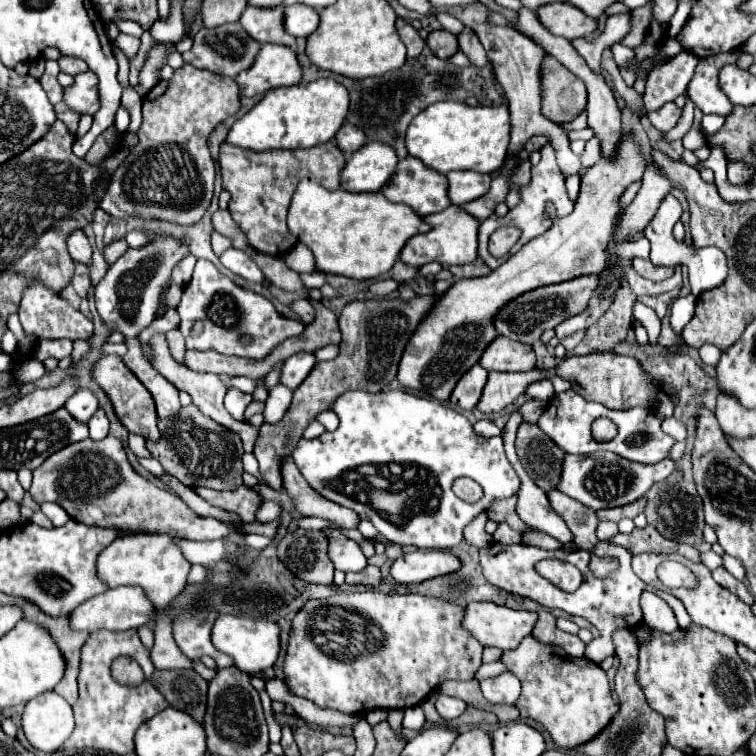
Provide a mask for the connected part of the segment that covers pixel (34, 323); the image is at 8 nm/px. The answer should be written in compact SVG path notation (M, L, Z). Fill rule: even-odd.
M30 284L30 288L24 290L22 302L20 302L20 322L28 334L34 334L36 338L70 338L70 340L88 340L94 336L94 324L82 316L80 310L74 310L68 302L64 302L58 294L50 292L42 284Z

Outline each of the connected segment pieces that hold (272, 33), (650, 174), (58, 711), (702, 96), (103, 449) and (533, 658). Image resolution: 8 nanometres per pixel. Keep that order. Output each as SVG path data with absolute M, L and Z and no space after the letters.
M248 6L240 18L242 28L248 32L248 36L254 36L256 42L260 44L282 44L288 48L294 48L296 38L288 36L284 30L284 22L282 22L282 6L278 8L252 8Z
M650 166L644 172L642 186L634 202L626 206L626 214L618 226L618 232L614 234L614 242L624 242L624 238L628 238L632 232L646 228L668 192L670 192L670 182L658 172L656 166Z
M44 692L26 704L22 730L36 750L56 752L74 730L72 706L56 692Z
M736 50L712 58L700 58L686 94L704 114L728 116L732 112L732 102L724 96L724 92L718 86L718 70L726 64L734 64L736 60L738 60Z
M106 436L102 442L88 438L52 454L33 471L29 493L38 504L60 504L76 522L116 528L122 534L134 534L136 528L144 528L144 534L166 532L176 536L180 532L180 536L190 540L220 540L232 532L228 524L216 518L196 516L176 494L140 476L132 468L124 446L114 436Z
M526 636L518 648L504 652L500 662L522 682L522 694L516 704L520 718L542 724L560 748L588 742L618 712L618 704L610 696L606 672L586 658L574 660L562 648Z

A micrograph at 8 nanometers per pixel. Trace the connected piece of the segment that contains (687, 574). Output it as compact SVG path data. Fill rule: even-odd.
M664 562L664 564L660 564L658 578L669 588L696 587L694 574L686 566L682 566L680 562ZM692 584L694 584L694 587L692 587Z

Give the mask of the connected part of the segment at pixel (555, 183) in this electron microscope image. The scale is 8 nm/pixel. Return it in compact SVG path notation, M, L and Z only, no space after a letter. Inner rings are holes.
M546 144L546 146L542 146L540 152L542 152L542 160L540 160L540 164L532 166L532 180L530 180L530 184L520 188L520 204L514 206L514 208L510 208L510 210L506 212L506 216L492 214L492 216L486 218L484 222L480 222L480 230L478 230L478 258L482 258L484 264L486 264L490 270L498 268L500 264L504 264L504 262L506 262L512 254L516 254L526 242L530 242L532 238L544 234L544 232L552 226L552 220L542 216L542 212L544 212L544 202L546 202L546 200L552 200L552 202L556 204L556 214L558 214L558 218L568 216L568 214L572 212L572 208L574 208L572 202L568 200L568 194L566 194L566 188L564 188L564 176L562 176L562 172L560 172L558 164L556 164L552 146ZM502 226L514 226L514 228L522 230L522 236L520 236L520 240L512 246L512 250L510 250L504 258L494 258L494 256L490 256L490 252L488 252L488 238L490 238L490 234L492 234L494 230L498 230L498 228L502 228Z

